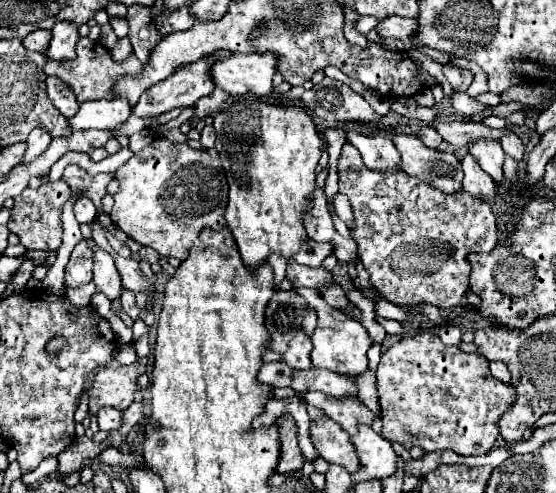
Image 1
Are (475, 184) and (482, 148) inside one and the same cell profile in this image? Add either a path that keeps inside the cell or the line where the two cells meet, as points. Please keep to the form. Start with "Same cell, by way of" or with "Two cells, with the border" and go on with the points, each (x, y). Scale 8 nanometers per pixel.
Two cells, with the border (465, 151), (468, 151), (479, 162), (481, 169), (483, 169), (483, 171), (486, 171), (494, 179), (494, 182), (498, 184)

